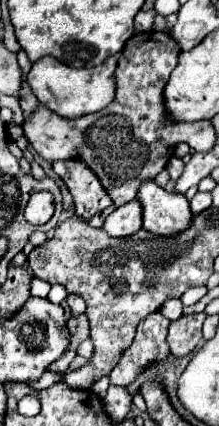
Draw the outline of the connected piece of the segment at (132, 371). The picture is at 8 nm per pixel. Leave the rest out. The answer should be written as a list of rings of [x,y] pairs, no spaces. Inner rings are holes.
[[[160,311],[150,313],[150,317],[138,325],[134,343],[126,349],[126,353],[122,353],[120,363],[110,373],[110,385],[128,387],[148,365],[166,361],[170,355],[166,343],[168,325],[170,321]]]

